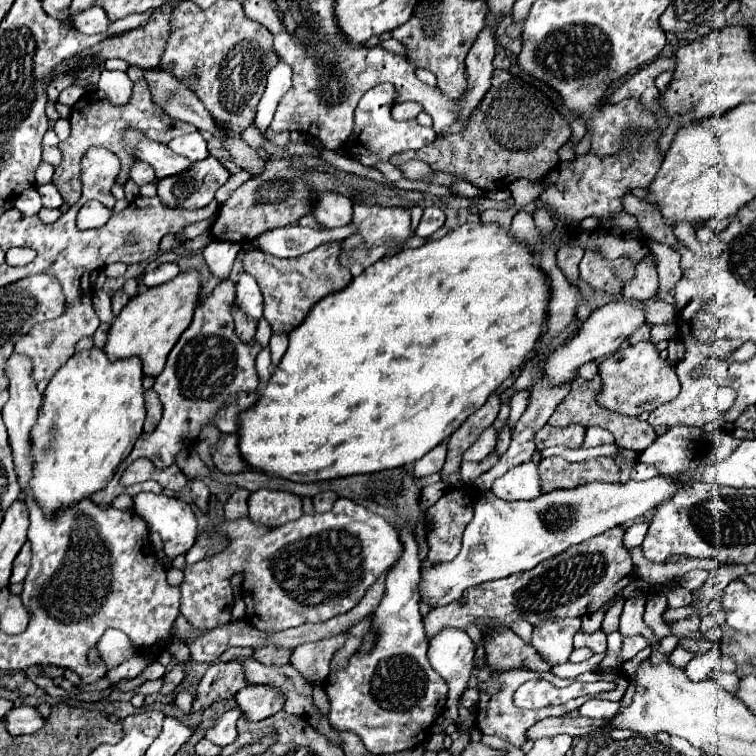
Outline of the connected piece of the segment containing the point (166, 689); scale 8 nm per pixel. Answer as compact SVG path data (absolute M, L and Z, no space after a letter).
M176 663L166 675L164 675L164 685L160 689L160 695L168 695L168 693L174 693L174 689L182 683L182 663Z

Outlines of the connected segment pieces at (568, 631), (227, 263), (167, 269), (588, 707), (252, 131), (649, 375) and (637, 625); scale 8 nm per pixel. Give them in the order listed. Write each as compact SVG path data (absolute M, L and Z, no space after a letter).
M542 619L534 625L532 647L548 659L548 663L566 663L572 653L572 637L580 629L580 619Z
M212 241L206 249L204 249L204 259L206 259L206 265L210 269L210 273L220 279L220 281L226 281L230 271L232 271L232 263L238 255L238 251L242 249L240 243L224 243L224 241Z
M162 263L162 265L144 273L142 285L144 287L156 287L156 285L162 285L162 283L174 279L176 275L178 275L178 265L176 263Z
M588 699L578 711L580 711L580 715L584 715L584 717L608 719L608 717L612 717L612 715L618 713L620 705L622 705L622 701L612 703L612 701L602 701L602 699Z
M256 125L248 127L248 129L242 133L242 139L244 139L248 145L252 145L252 147L262 147L262 145L264 145L264 139L262 139L260 131L256 129Z
M652 341L630 345L606 357L600 363L600 377L604 387L602 387L602 393L598 395L598 403L622 415L638 417L644 411L650 413L656 407L676 399L676 395L680 393L680 383L674 373L674 365L668 359L660 359L656 343Z
M644 597L628 599L624 605L624 611L622 611L622 617L620 617L620 629L624 629L626 635L636 635L636 631L640 631L640 635L652 635L652 639L656 639L656 635L642 621L644 607L646 607Z

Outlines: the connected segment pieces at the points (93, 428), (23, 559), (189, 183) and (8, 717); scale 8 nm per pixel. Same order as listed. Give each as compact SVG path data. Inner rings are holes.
M86 349L74 353L66 365L62 365L52 377L42 395L42 407L36 425L30 431L32 445L32 499L40 505L44 515L52 519L60 511L88 499L92 493L104 489L112 479L116 467L130 455L136 439L142 433L144 423L144 387L142 387L142 363L138 357L110 361L102 349Z
M26 541L24 547L20 549L16 561L14 561L14 569L12 569L12 577L10 577L10 583L22 583L28 569L30 569L30 557L32 557L32 551L30 551L30 543Z
M208 157L184 175L158 181L158 197L170 209L200 209L214 199L214 193L228 181L228 177L228 169L218 159Z
M20 705L8 711L4 715L4 721L10 735L28 735L38 731L44 725L44 719L38 715L38 711L26 705Z

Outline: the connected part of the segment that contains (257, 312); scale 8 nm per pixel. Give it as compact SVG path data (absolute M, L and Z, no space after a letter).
M246 273L240 275L240 279L236 281L236 301L246 315L254 317L256 321L258 321L258 317L262 317L264 299L262 299L262 293L260 293L254 277L250 277Z

